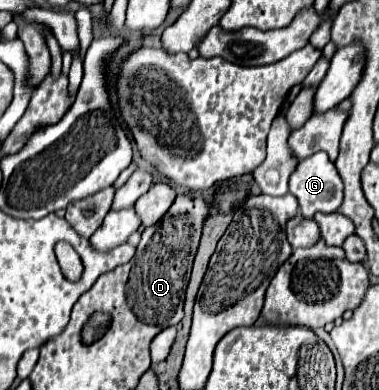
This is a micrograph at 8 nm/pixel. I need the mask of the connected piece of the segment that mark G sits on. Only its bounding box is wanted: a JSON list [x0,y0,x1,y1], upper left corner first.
[290,151,342,219]

